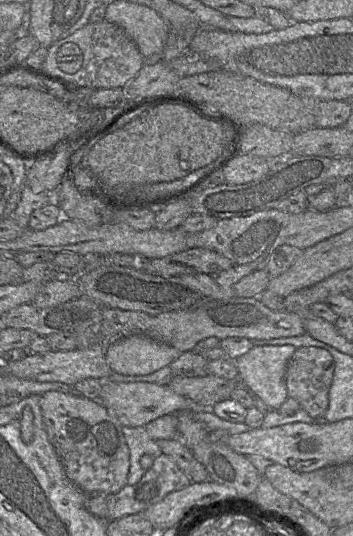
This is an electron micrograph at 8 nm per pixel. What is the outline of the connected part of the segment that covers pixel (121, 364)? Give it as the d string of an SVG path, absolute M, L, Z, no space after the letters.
M132 335L113 343L105 358L112 372L126 376L149 375L169 366L181 352L143 335Z

